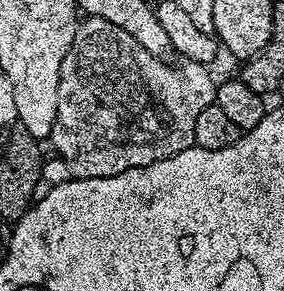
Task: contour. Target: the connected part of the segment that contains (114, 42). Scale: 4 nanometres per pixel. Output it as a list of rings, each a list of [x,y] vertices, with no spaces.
[[[87,17],[79,21],[78,31],[74,37],[72,48],[68,56],[62,62],[60,68],[60,84],[58,85],[58,103],[56,104],[56,122],[54,131],[50,133],[49,145],[54,145],[56,153],[62,157],[62,162],[71,171],[75,178],[107,178],[116,176],[120,172],[128,172],[128,168],[142,168],[152,164],[156,160],[164,160],[176,156],[176,152],[184,152],[189,146],[194,145],[194,133],[196,132],[196,119],[204,108],[215,105],[216,102],[216,78],[209,74],[207,67],[200,62],[179,61],[179,66],[169,66],[161,57],[152,55],[134,39],[131,34],[124,32],[116,24],[112,24],[103,18]]]

